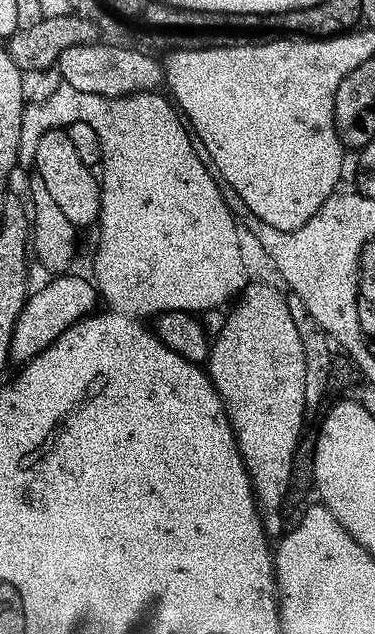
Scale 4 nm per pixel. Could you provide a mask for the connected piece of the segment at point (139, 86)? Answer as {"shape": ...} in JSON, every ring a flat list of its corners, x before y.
{"shape":[[98,42,64,48,58,57,56,70,62,73,61,81,67,86,76,88,80,92,88,92,92,96,105,98,123,98,129,94,153,93,165,81,165,69,158,61,134,47,128,49,115,44,102,46]]}

